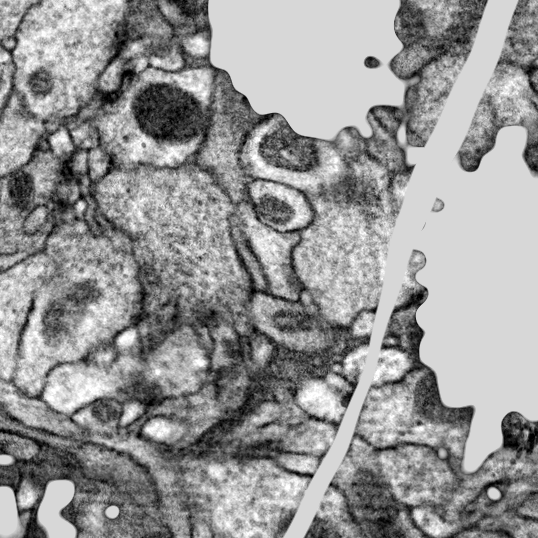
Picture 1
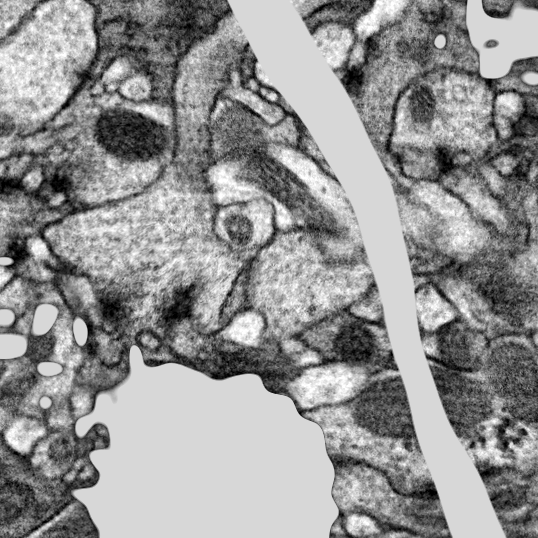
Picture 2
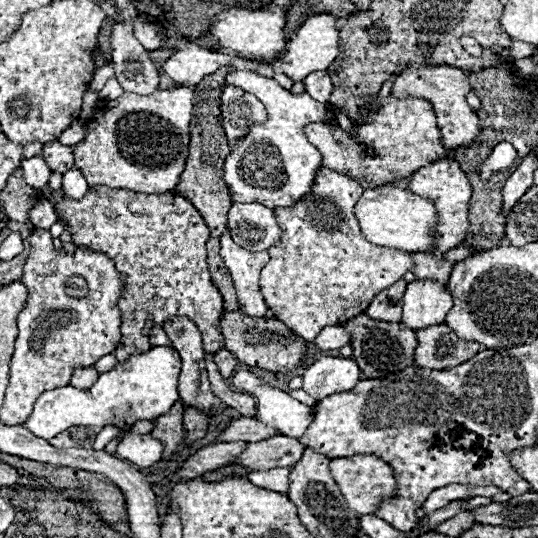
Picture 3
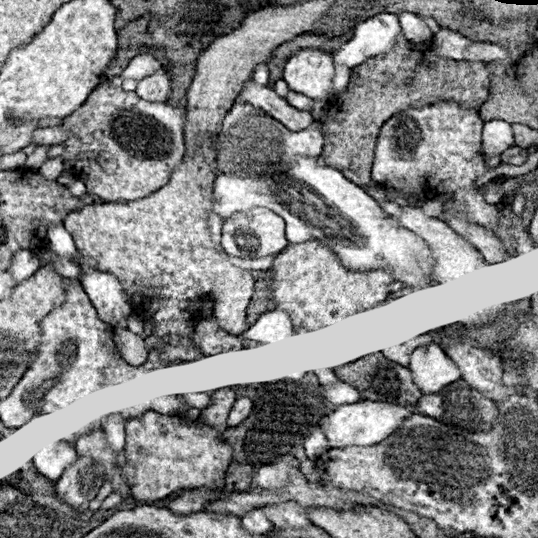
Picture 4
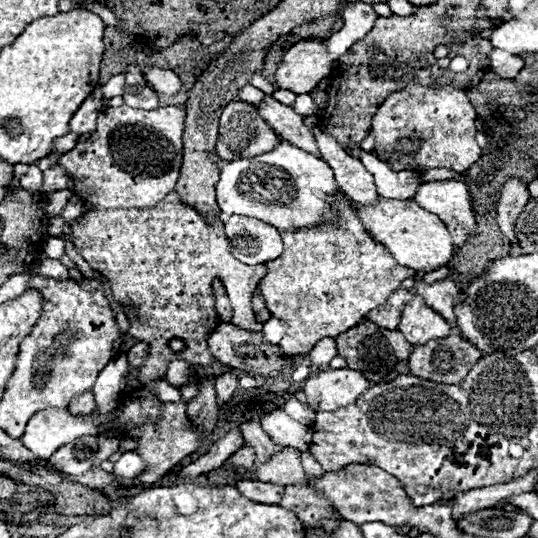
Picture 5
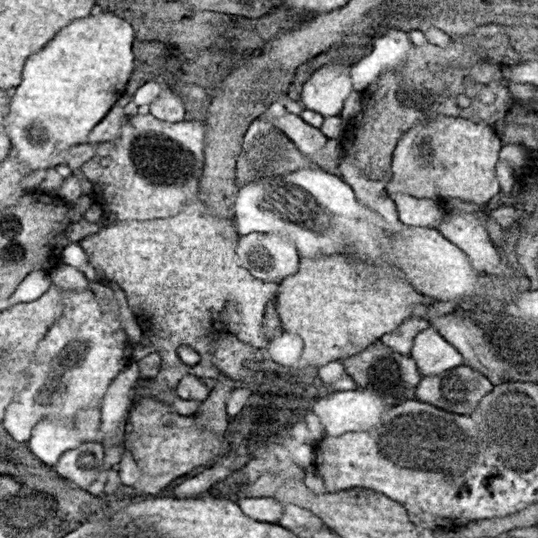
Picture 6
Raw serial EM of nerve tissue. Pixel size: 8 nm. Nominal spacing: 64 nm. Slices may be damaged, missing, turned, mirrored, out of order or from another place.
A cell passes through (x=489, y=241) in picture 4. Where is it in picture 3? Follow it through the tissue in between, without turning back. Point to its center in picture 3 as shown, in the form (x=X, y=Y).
(x=443, y=182)

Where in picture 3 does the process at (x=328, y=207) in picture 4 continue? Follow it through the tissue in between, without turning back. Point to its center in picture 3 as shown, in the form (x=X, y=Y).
(x=275, y=166)

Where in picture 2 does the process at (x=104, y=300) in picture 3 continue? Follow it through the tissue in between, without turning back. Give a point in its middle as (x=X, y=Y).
(x=51, y=349)

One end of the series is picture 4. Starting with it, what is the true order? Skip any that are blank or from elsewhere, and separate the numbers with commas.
4, 2, 6, 5, 1, 3

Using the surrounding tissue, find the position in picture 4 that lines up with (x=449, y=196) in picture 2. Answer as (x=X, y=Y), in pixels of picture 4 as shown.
(x=435, y=223)

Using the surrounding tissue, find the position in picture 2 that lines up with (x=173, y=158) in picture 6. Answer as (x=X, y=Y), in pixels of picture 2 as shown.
(x=147, y=134)

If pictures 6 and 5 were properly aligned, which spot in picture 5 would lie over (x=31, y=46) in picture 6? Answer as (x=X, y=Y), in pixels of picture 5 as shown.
(x=1, y=43)

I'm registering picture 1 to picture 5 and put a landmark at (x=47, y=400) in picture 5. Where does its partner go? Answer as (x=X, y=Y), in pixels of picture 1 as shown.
(x=62, y=358)

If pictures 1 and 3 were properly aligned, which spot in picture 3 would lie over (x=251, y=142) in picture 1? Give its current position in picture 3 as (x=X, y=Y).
(x=228, y=165)

